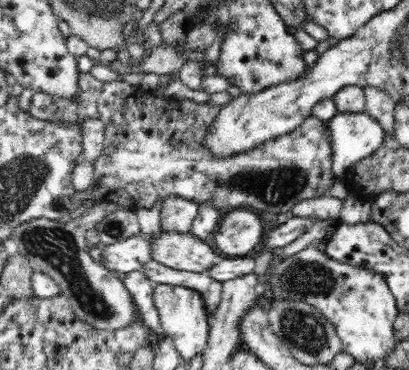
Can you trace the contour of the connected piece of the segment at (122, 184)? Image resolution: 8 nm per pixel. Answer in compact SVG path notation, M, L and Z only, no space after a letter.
M81 73L77 76L77 94L73 98L63 98L62 96L57 96L55 94L47 94L42 90L37 90L32 95L30 100L29 112L35 118L41 118L48 120L62 120L63 122L82 122L85 118L100 118L104 122L104 128L106 129L106 141L111 143L117 141L117 130L119 130L119 138L121 138L121 145L119 148L115 146L107 147L103 149L101 156L94 162L94 178L97 182L101 182L101 187L96 191L89 188L82 193L74 193L72 201L74 206L77 207L78 204L81 204L85 198L96 198L97 201L111 201L115 204L121 204L125 208L151 208L157 201L161 201L161 206L164 203L164 200L169 197L181 197L181 199L187 199L197 203L197 206L211 203L215 209L227 212L232 209L247 209L259 214L260 212L269 212L271 214L281 214L285 213L288 210L291 210L295 204L301 202L302 200L307 200L310 198L317 198L327 194L329 188L338 178L335 178L334 174L331 172L331 142L329 137L329 132L327 129L327 123L320 118L313 116L312 114L307 116L295 130L289 132L288 134L282 135L281 137L275 138L272 142L262 143L257 147L251 148L251 150L245 150L245 152L237 152L237 154L231 154L231 156L217 156L213 154L205 145L205 138L207 138L207 132L211 130L212 124L217 118L218 112L222 109L223 104L212 105L211 102L201 102L197 103L191 99L179 99L177 100L179 107L179 114L169 110L167 108L167 98L161 100L157 97L156 93L152 91L143 91L136 86L133 86L129 83L124 82L115 82L111 84L109 82L99 82L91 75L91 73Z

